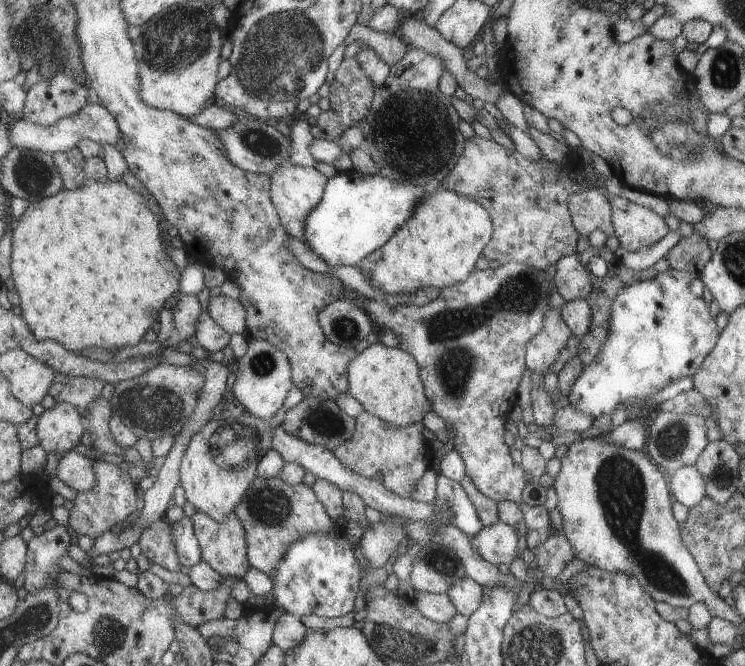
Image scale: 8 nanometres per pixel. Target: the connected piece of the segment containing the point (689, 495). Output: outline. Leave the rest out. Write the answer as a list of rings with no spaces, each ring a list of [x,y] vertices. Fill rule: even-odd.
[[[684,466],[672,474],[672,493],[684,507],[696,507],[707,496],[707,482],[695,466]]]

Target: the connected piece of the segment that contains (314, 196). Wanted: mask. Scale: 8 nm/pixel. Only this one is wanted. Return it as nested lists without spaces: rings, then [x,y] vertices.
[[[288,161],[282,164],[271,178],[271,200],[279,214],[281,224],[285,227],[290,237],[306,242],[307,218],[323,199],[326,191],[326,178],[318,170],[311,167],[292,165]]]

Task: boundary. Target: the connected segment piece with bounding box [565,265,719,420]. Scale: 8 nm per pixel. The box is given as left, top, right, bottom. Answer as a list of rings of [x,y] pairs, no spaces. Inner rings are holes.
[[[664,265],[661,274],[653,280],[625,287],[615,299],[610,335],[600,352],[599,360],[592,367],[584,369],[571,385],[571,394],[566,397],[565,403],[574,404],[582,413],[590,414],[596,420],[604,413],[611,416],[618,404],[625,402],[633,406],[629,419],[636,419],[638,410],[645,404],[645,397],[679,377],[694,376],[713,352],[716,340],[719,340],[718,330],[708,314],[708,306],[702,300],[704,288],[701,278],[692,278],[692,274],[666,268]]]

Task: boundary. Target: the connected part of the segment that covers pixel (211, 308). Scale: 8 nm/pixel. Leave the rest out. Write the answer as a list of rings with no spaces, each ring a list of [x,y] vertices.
[[[224,295],[211,298],[207,311],[209,316],[230,335],[247,331],[247,312],[242,302]]]

